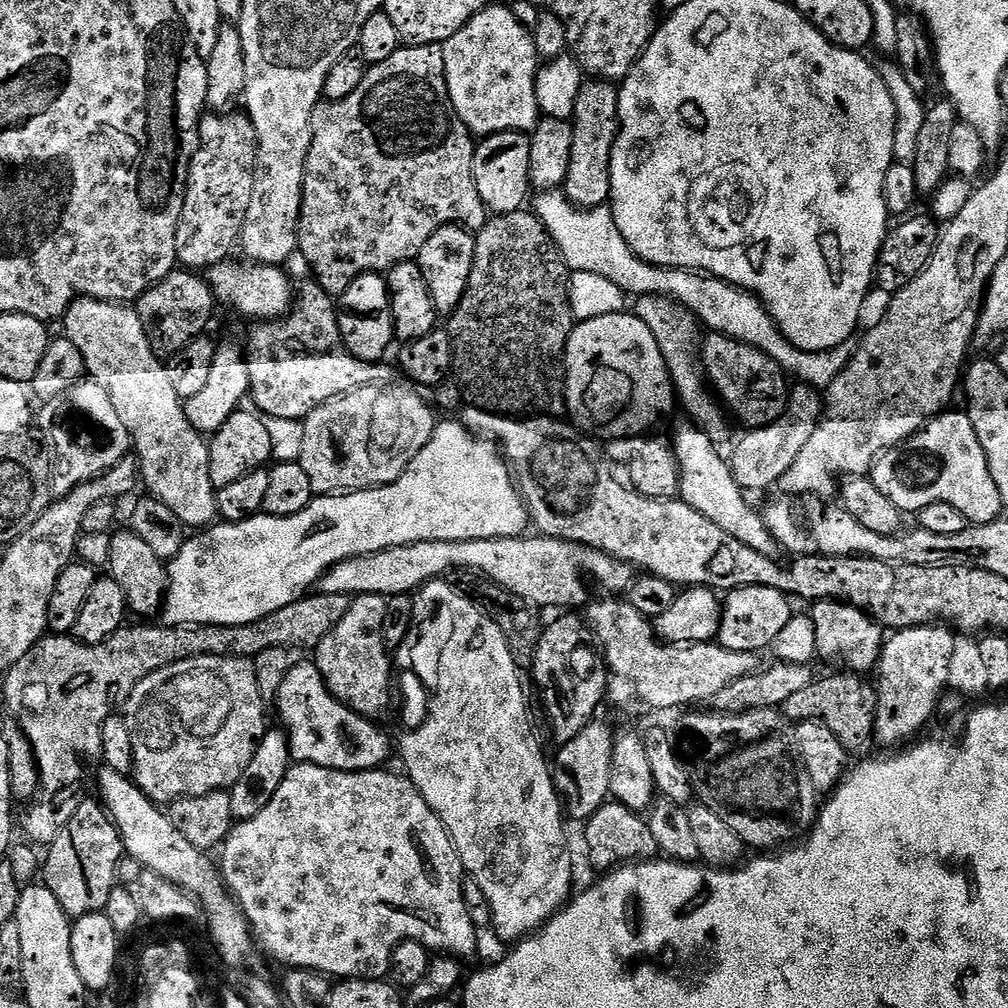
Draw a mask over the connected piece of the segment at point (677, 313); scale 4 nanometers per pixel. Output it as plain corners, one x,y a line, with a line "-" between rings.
657,294
641,296
635,301
635,304
634,314
650,327
651,333
654,334
655,341
662,350
667,370
671,375
673,387
676,389
677,399
690,414
689,419
717,446
724,445
723,443
730,436
730,430
722,412
723,407
715,400
713,393
706,385
705,375
700,369
698,340
696,344
696,328
698,329
696,318
684,305
680,305
667,296

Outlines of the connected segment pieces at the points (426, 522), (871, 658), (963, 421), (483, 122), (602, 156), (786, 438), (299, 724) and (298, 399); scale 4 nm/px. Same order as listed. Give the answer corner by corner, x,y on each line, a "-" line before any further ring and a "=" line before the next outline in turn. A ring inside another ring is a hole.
452,418
444,419
437,423
430,442
426,442
426,446
422,446
422,450
416,455
414,462
410,462
408,469
393,484
387,484
381,488
367,488
365,492
346,492
331,496
317,495
312,504
306,506
306,510
302,510
293,516
261,514
237,524
216,522
195,534
189,535
185,539
180,553
167,565
169,583
168,595
162,609
163,623
168,626
177,624
225,624
226,626
253,624
286,606
290,606
301,596
309,595
334,565
350,558
374,554
394,546
406,546
407,544
430,542
431,540
477,540
478,538
510,538
511,536
525,535
530,528
528,507
524,504
524,497
521,496
519,488
516,487
508,462
504,459
500,449
491,440
482,440
475,436
464,427
463,423
456,421
455,424
=
817,600
811,608
814,635
818,637
816,650
821,661
833,660
844,667
841,669
852,674
871,673
877,667
886,641
886,632
875,618
842,600
=
952,411
941,412
909,440
903,440
896,447
881,452
872,466
870,479
874,486
886,498
890,498
894,506
900,508
904,514
909,512
918,514
924,507
933,506
934,503
949,503
966,516
969,525
989,524
1005,515
1006,505
1002,502
1002,494
998,494
998,486
994,486
988,459
982,450
982,442
978,442
978,434
974,434
974,426
970,422
967,411
=
496,2
492,7
474,14
474,18
470,18
470,22
466,22
458,34
444,41
442,47
450,102
454,102
454,110
458,110
473,137
483,138
503,132
531,133
542,116
536,93
538,57
530,29
514,18
511,7
504,5
503,8
500,2
=
599,78
589,79
578,94
576,112
570,121
574,146
570,150
570,170
562,189
576,208
603,208
612,195
612,151
620,133
620,94
615,83
=
797,383
791,389
786,410
773,424
743,433
745,436
737,442
732,456
730,452
730,463
734,478
745,493
764,492
767,488
775,489
779,485
786,470
790,470
798,454
802,454
806,442
810,442
810,437
820,422
824,405
825,401
817,389
810,384
=
297,659
292,665
290,674
286,674
282,682
282,690
278,690
274,707
280,711
280,720
283,731
288,733
288,745
292,751
293,761
297,764
313,764
322,766
326,770
339,772
370,772
385,767
388,755
393,755
394,740
391,740
375,719
358,714
350,706
346,706
338,699
328,686
318,670
315,659
=
309,282
301,288
299,285
294,296
294,310
278,320
257,323
257,328
249,334
248,340
246,339
246,355
252,383
250,400
257,404
255,407
265,417
303,422
311,412
340,396
345,396
347,392
368,388
371,384
389,383
387,363
359,360
354,358
354,354
350,354
340,333
336,310
337,305
326,289
315,282

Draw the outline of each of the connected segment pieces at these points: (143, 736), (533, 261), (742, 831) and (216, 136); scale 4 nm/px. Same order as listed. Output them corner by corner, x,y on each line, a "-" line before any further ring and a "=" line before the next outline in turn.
195,656
186,658
182,662
168,664
162,670
142,678
138,686
134,686
132,696
126,705
126,715
130,734
134,738
134,779
142,791
151,800
161,806
171,806
178,800
185,800
191,796
201,796
211,792
222,792
232,789
242,778
242,770
250,766
250,758
254,758
254,750
260,744
260,739
264,737
266,725
264,725
264,708
266,701
258,690
258,678
254,678
254,666
252,660
242,656
=
528,210
518,212
502,212
493,215
483,228
475,233
474,266
470,270
470,282
466,286
466,294
462,294
462,302
456,311
447,317
446,330
454,346
452,366
454,376
460,383
463,399
473,408
481,408
493,412
496,416
513,418
531,418
534,416
550,416
560,418
565,415
568,407
568,387
564,381
564,351
574,327
574,317
570,298
568,297
568,277
570,269
558,246
552,241
552,236
544,229
544,223
=
775,708
749,712
696,711
700,710
689,711
692,713
680,724
678,751
683,763
690,766
688,776
699,803
718,814
746,846
753,844
760,848
756,850
788,846
807,837
818,819
818,793
814,782
810,782
810,774
806,774
806,762
798,750
793,721
=
208,114
200,124
200,142
192,153
192,165
188,171
186,198
182,206
182,218
176,235
176,258
185,269
207,270
215,264
223,264
232,251
237,251
240,234
246,222
246,210
250,210
250,198
254,194
256,173
256,126
247,115

